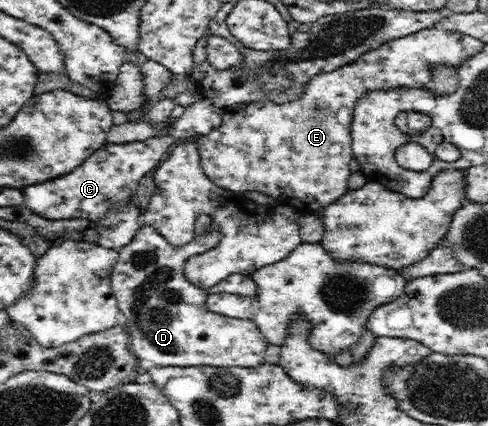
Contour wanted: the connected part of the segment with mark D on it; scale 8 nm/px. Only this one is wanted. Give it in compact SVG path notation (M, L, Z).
M213 223L209 233L203 233L201 237L194 235L187 245L173 245L154 227L145 224L135 233L133 241L120 249L118 260L111 272L110 284L121 311L121 321L130 335L129 347L138 359L147 359L156 366L179 365L189 368L191 365L254 368L265 363L265 349L270 343L266 341L266 337L259 331L255 322L222 316L213 313L206 306L207 296L213 293L227 292L243 297L255 297L257 284L253 278L242 273L232 273L217 285L201 289L198 285L193 285L184 273L184 263L188 257L205 253L219 243L222 235L218 226Z

